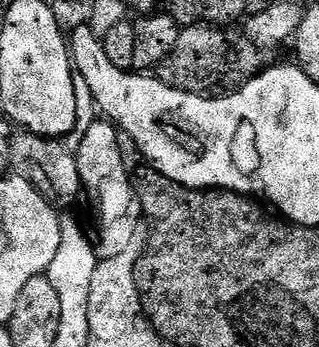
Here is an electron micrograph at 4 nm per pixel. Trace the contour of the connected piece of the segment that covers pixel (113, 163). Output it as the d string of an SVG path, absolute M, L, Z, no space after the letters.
M96 119L91 127L83 130L82 136L80 149L75 150L76 162L87 192L92 192L92 201L96 204L96 229L100 232L98 253L101 258L113 257L133 244L132 236L139 225L141 228L140 199L136 195L133 178L130 173L128 177L128 169L124 166L124 153L120 150L122 137L117 126L107 119Z

